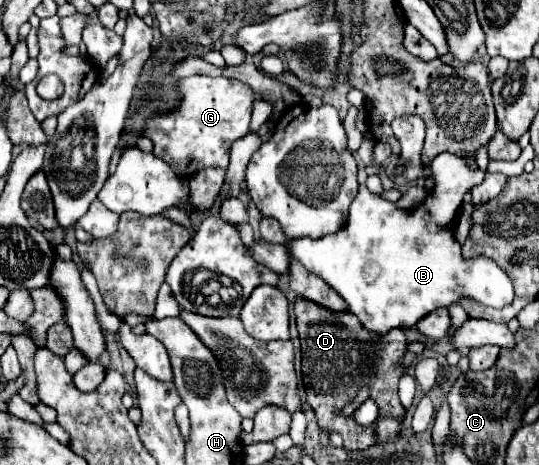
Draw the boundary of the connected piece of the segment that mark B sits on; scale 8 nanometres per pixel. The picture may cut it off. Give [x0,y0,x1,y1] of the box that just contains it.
[287,153,513,335]

